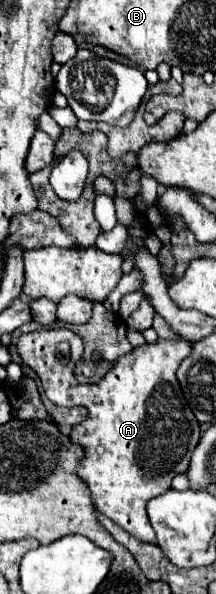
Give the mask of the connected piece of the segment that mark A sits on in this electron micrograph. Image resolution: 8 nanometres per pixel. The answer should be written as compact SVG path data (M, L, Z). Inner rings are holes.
M51 328L23 334L17 342L17 352L25 366L29 366L43 382L47 398L57 406L85 406L89 416L71 430L71 440L85 450L85 460L81 462L79 476L89 484L95 508L125 528L131 536L141 542L155 544L155 530L149 524L147 502L155 496L165 494L171 488L173 476L187 472L193 448L199 444L199 422L195 420L187 400L181 392L179 380L175 376L183 358L187 358L193 350L193 342L177 336L177 338L159 338L155 344L143 344L133 348L133 352L121 356L117 364L109 370L109 374L95 386L77 384L73 376L73 368L69 362L59 362L55 358L57 344L69 342L71 346L81 346L81 338L69 328Z

